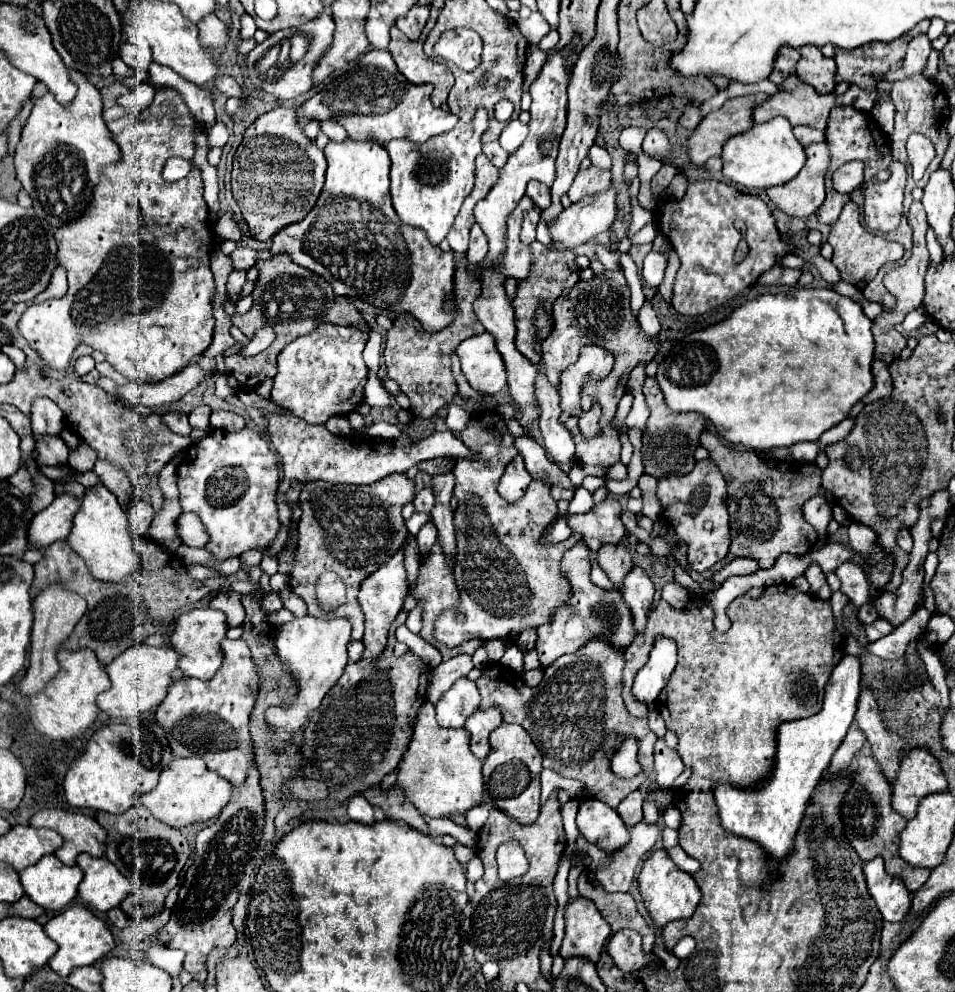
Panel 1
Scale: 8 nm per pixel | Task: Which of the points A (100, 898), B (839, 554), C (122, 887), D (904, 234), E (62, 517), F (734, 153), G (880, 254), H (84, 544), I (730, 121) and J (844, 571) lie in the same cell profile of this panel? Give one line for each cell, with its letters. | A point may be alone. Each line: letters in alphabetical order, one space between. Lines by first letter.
A C
B
D
E
F
G
H
I
J

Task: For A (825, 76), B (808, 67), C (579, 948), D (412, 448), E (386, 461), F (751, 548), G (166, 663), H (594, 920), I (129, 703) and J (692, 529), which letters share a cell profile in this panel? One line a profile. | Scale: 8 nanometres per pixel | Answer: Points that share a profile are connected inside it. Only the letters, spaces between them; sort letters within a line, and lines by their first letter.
A B
C H
D E
F
G I
J

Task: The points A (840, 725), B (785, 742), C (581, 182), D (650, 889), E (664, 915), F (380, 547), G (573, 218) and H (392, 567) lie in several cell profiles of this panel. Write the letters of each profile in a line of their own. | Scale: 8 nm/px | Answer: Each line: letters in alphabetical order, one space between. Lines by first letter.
A B
C
D E
F
G
H

